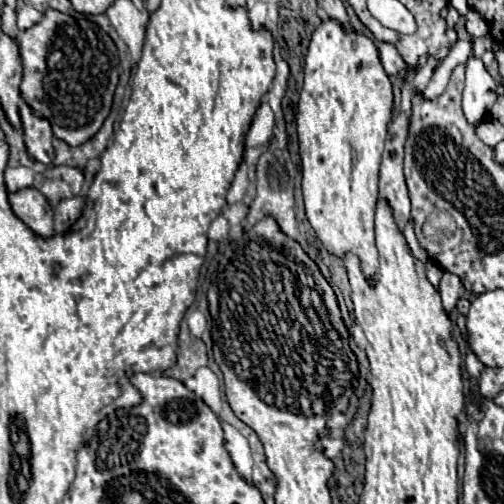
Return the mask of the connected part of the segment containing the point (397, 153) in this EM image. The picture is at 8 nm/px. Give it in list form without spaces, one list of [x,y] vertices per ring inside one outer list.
[[[429,58],[427,64],[411,78],[405,82],[403,90],[401,90],[401,106],[399,112],[393,116],[393,122],[389,126],[389,134],[385,140],[385,150],[383,150],[383,162],[381,162],[381,178],[379,178],[379,198],[387,198],[387,202],[391,202],[391,208],[395,210],[395,218],[399,218],[399,228],[405,228],[405,222],[409,220],[409,212],[411,212],[411,202],[409,202],[409,190],[405,184],[405,176],[403,176],[403,146],[407,140],[407,130],[409,130],[409,116],[411,116],[411,96],[415,92],[421,92],[425,88],[425,84],[429,82],[429,78],[433,76],[433,68],[435,68],[435,60]]]

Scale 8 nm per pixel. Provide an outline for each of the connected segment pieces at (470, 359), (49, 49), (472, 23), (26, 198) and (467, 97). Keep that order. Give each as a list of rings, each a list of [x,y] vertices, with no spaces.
[[[467,352],[467,356],[465,356],[465,370],[469,372],[469,376],[481,380],[483,368],[485,368],[485,366],[479,362],[479,358],[477,358],[473,352]]]
[[[47,8],[43,14],[43,20],[19,36],[19,50],[21,50],[21,62],[23,62],[21,96],[31,106],[31,110],[39,118],[47,118],[55,138],[67,142],[69,146],[79,146],[89,138],[93,138],[97,130],[103,126],[105,118],[109,116],[115,86],[119,82],[119,54],[109,34],[103,32],[99,24],[95,24],[95,36],[91,32],[85,38],[75,18],[59,10]]]
[[[469,10],[469,14],[467,14],[467,32],[471,36],[487,36],[487,38],[491,38],[489,24],[485,22],[483,16],[475,14],[475,10]]]
[[[23,188],[9,194],[11,208],[37,236],[53,236],[53,208],[47,198],[35,188]]]
[[[469,56],[467,60],[467,80],[463,90],[463,112],[469,122],[479,126],[489,118],[489,112],[497,100],[497,82],[489,76],[481,58]]]

